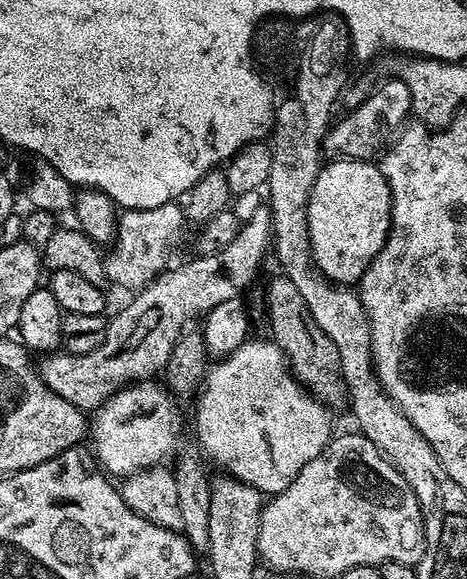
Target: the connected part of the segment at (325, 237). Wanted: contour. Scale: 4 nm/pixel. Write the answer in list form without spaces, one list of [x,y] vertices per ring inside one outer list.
[[[352,158],[326,161],[317,173],[317,182],[311,188],[311,196],[307,204],[309,251],[313,254],[313,265],[331,282],[349,280],[345,278],[360,280],[365,275],[365,269],[372,264],[376,254],[383,248],[389,235],[393,207],[389,185],[384,182],[380,165],[367,165],[371,164]]]

